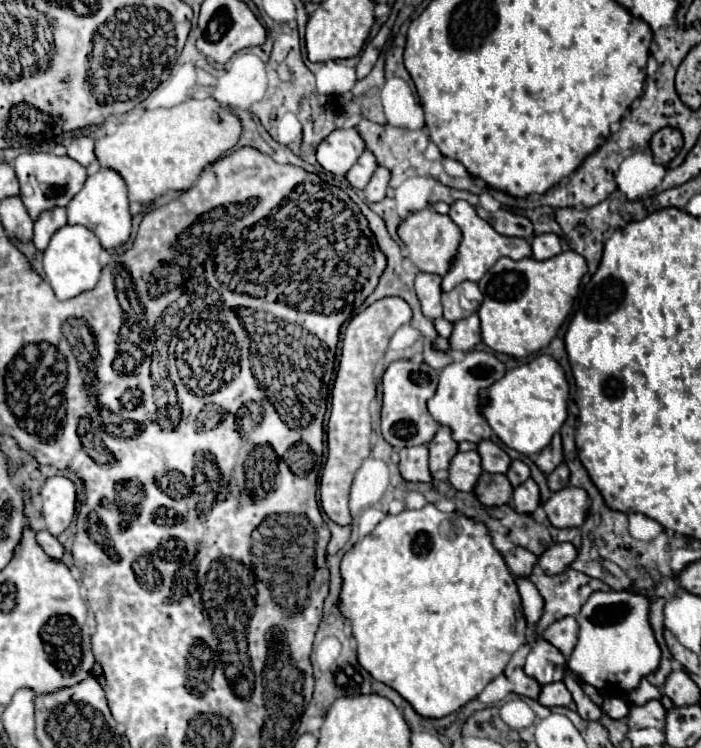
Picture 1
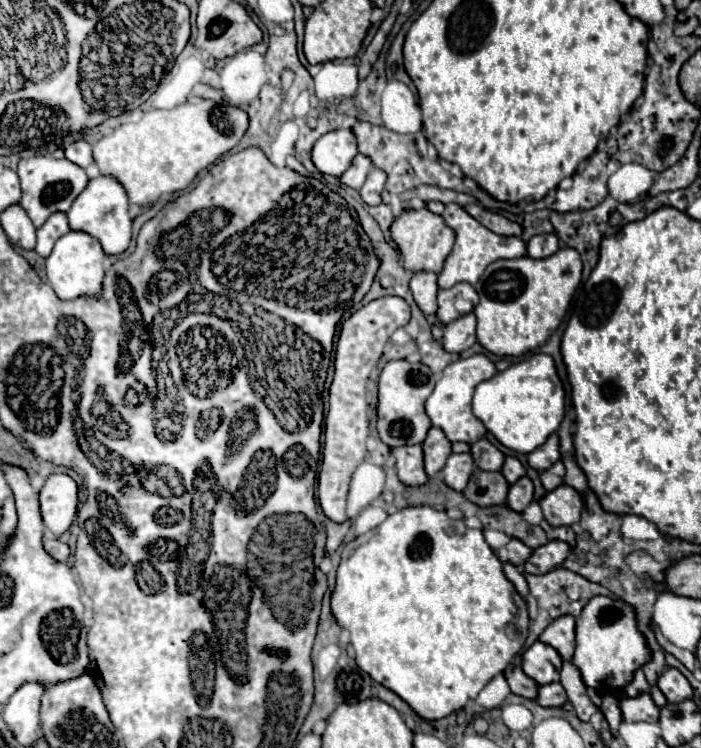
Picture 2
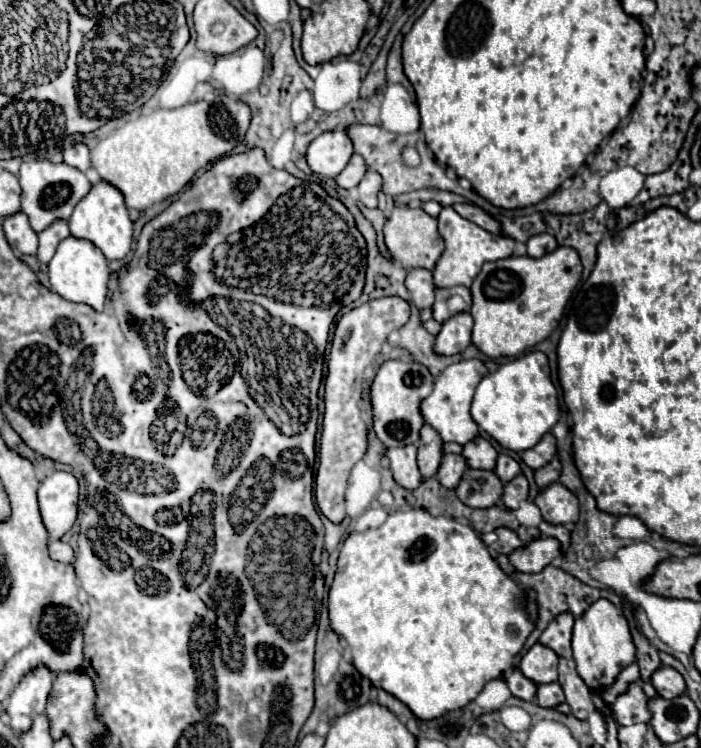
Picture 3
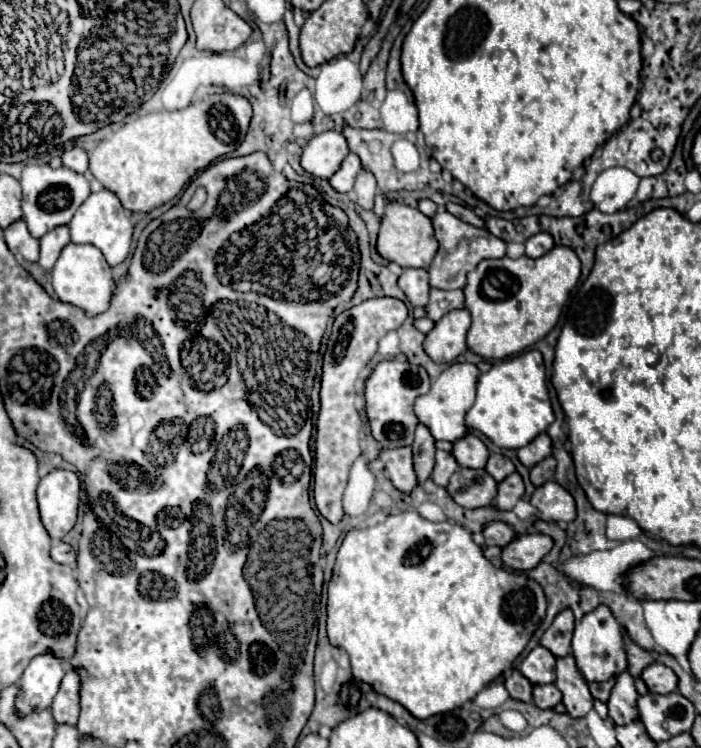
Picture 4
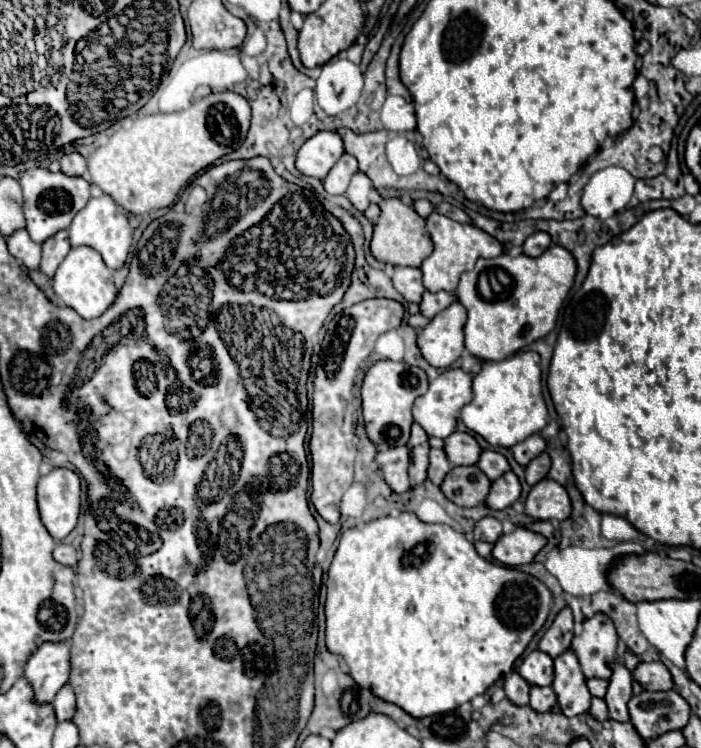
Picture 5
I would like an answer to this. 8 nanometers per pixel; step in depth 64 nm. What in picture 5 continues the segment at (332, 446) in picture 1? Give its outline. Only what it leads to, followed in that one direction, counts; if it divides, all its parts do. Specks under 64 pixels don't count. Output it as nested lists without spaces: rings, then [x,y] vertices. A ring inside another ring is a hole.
[[[370,298],[344,310],[344,326],[342,326],[342,314],[336,314],[324,338],[320,362],[316,368],[316,380],[314,380],[314,410],[312,410],[314,430],[310,438],[310,456],[312,456],[310,498],[312,504],[316,506],[316,512],[330,524],[338,524],[342,494],[348,490],[348,484],[352,484],[352,468],[356,458],[356,446],[354,446],[356,410],[352,406],[354,378],[360,370],[360,364],[372,354],[376,338],[392,328],[398,328],[402,318],[404,318],[404,306],[400,302],[388,298]]]

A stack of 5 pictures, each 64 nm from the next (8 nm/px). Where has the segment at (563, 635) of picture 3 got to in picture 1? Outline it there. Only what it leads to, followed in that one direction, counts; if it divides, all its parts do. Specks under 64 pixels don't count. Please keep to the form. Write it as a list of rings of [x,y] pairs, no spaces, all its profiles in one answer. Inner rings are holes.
[[[566,616],[558,622],[554,622],[552,626],[548,626],[542,634],[544,640],[548,640],[550,644],[554,644],[564,656],[570,656],[574,646],[576,646],[576,640],[578,640],[578,624],[576,624],[576,618],[572,616]]]

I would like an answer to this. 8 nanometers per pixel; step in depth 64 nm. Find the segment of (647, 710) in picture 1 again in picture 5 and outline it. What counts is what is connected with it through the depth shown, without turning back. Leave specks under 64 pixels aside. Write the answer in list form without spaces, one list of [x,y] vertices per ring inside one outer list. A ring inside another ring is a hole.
[[[612,664],[612,678],[606,692],[606,704],[610,712],[610,720],[628,722],[628,702],[632,698],[632,674],[624,664]]]

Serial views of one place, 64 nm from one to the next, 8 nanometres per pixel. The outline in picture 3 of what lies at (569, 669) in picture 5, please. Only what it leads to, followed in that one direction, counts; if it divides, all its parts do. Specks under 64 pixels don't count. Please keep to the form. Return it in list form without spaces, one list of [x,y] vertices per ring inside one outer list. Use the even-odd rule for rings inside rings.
[[[560,658],[558,664],[558,674],[560,680],[558,684],[562,686],[564,694],[566,694],[566,702],[572,708],[572,714],[578,720],[586,720],[590,712],[594,712],[594,704],[590,698],[590,688],[584,684],[584,680],[580,680],[580,674],[576,672],[576,664],[572,658]]]

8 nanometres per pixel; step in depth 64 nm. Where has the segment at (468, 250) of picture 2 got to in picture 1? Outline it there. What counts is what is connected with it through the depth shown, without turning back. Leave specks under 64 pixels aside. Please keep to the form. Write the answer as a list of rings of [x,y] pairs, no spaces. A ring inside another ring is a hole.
[[[466,200],[454,202],[450,206],[448,216],[460,226],[464,236],[462,236],[462,242],[460,242],[454,266],[452,266],[452,270],[448,270],[448,274],[442,280],[442,290],[444,292],[450,292],[454,286],[462,284],[464,280],[478,282],[496,264],[496,260],[502,258],[502,256],[508,256],[512,260],[522,260],[522,258],[530,258],[532,256],[532,246],[524,238],[508,238],[508,236],[498,234],[486,220],[482,220],[476,214],[476,208],[470,202],[466,202]]]

